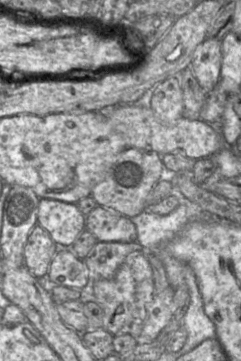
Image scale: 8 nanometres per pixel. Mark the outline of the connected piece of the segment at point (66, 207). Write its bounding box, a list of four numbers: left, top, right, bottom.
[37,199,86,249]

